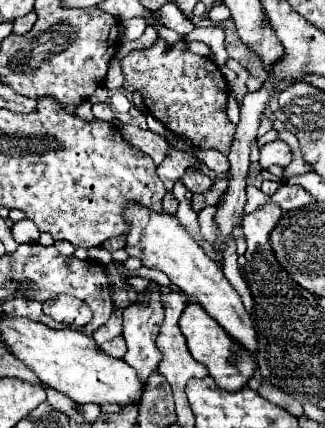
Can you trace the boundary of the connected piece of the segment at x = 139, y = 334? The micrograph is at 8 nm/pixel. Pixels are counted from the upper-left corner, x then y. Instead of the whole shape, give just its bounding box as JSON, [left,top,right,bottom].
[123,283,163,385]

